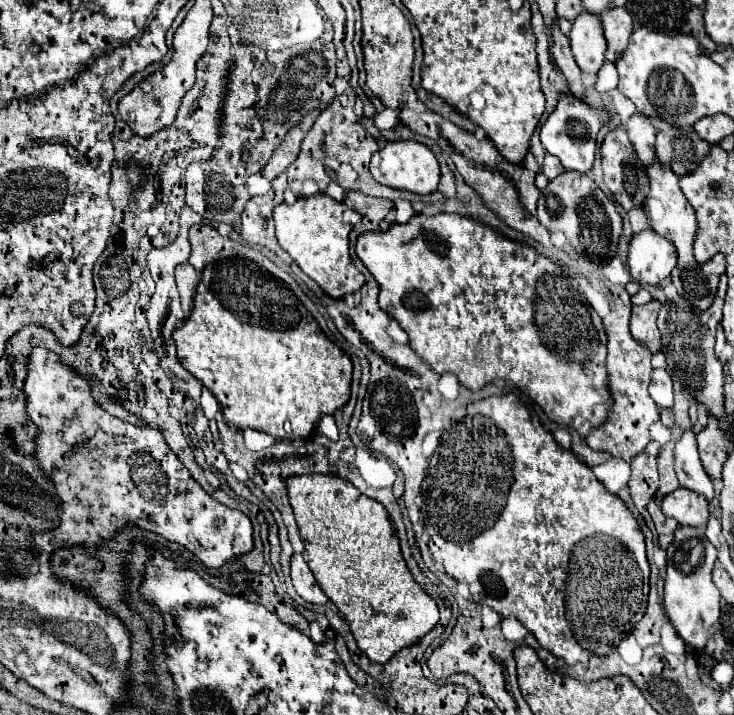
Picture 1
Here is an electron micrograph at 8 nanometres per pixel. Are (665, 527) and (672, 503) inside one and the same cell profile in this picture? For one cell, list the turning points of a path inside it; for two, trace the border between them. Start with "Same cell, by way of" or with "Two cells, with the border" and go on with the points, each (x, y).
Two cells, with the border (659, 501), (663, 514), (665, 516), (668, 516), (669, 518), (673, 518), (673, 520), (676, 520), (678, 522), (678, 527)

